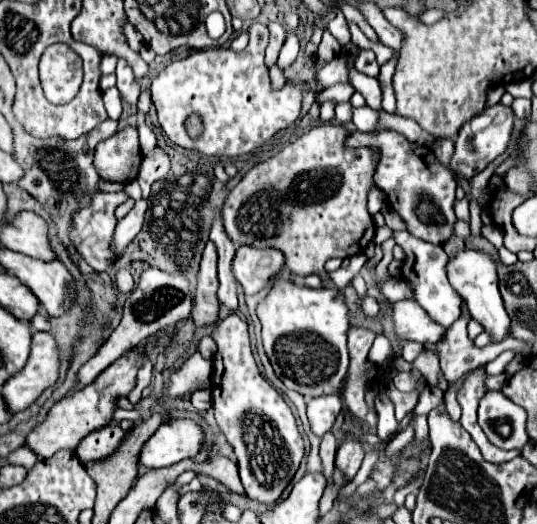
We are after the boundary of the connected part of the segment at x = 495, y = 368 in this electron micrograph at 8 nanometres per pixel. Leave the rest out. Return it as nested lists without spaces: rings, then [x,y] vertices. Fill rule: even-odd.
[[[510,351],[500,353],[494,361],[490,361],[490,363],[486,365],[486,373],[488,373],[488,375],[500,375],[500,373],[506,369],[506,365],[512,361],[510,355],[514,355],[514,353],[510,353]]]

